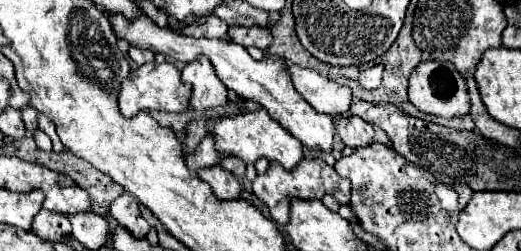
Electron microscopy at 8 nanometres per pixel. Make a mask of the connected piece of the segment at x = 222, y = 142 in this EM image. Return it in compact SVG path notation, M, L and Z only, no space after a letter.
M261 108L257 112L245 112L235 118L221 118L213 128L215 146L225 156L233 156L243 160L245 164L255 164L259 158L267 158L269 162L279 162L285 170L293 170L303 158L303 146L297 138L293 138L287 130L283 130L273 118L269 118L267 110Z

